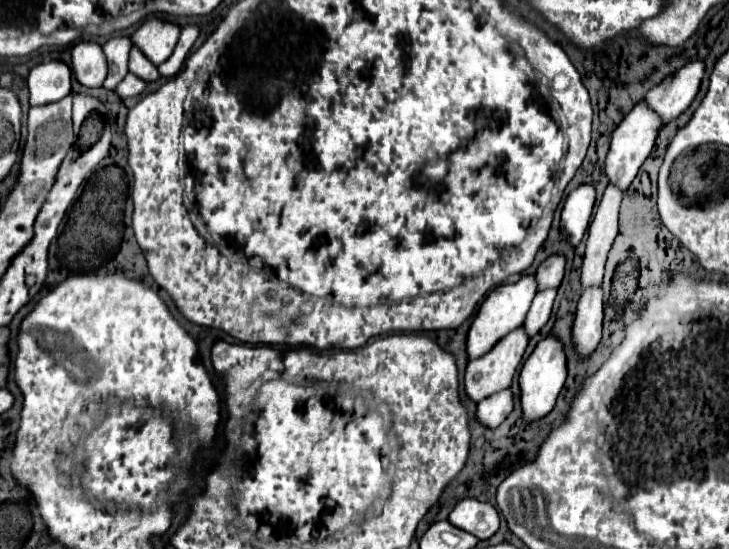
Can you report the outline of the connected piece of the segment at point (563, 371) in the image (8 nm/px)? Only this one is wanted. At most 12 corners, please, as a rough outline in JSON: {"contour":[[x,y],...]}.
{"contour":[[552,332],[520,372],[524,420],[554,408],[566,376],[564,344]]}

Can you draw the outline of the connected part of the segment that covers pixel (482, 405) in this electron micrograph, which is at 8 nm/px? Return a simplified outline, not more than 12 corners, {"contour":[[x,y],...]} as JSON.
{"contour":[[512,388],[478,402],[478,420],[494,428],[514,408]]}

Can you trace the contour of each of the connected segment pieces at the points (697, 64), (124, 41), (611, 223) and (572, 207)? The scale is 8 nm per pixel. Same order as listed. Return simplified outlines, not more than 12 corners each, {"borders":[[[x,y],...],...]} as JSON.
{"borders":[[[688,62],[644,100],[664,124],[696,98],[706,64]],[[128,36],[104,44],[108,76],[104,88],[114,90],[128,74]],[[608,184],[588,228],[582,286],[602,282],[624,192]],[[580,184],[562,208],[562,234],[578,246],[588,228],[596,188]]]}

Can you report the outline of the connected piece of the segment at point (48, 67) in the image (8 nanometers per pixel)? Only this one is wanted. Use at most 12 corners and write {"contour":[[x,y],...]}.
{"contour":[[60,60],[28,74],[30,106],[72,92],[72,70]]}

